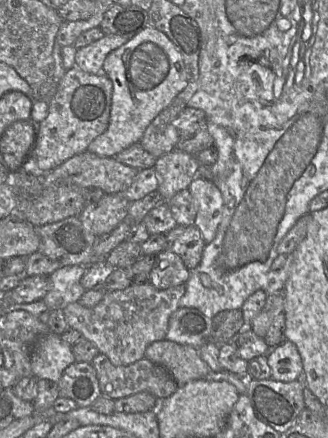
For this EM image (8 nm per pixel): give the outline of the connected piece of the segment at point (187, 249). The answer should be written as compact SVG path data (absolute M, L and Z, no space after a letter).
M176 226L166 234L168 249L179 255L185 266L192 270L201 261L206 242L195 226Z

